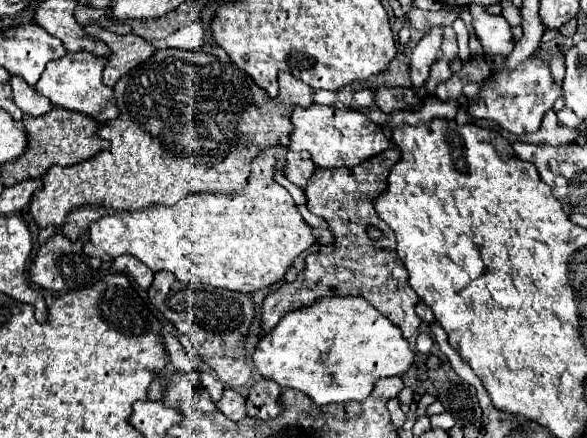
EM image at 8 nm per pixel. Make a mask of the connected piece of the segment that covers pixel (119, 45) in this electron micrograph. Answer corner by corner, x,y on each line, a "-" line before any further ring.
96,24
86,26
86,32
94,38
106,42
112,48
112,56
108,60
108,66
104,68
104,82
108,86
114,86
124,74
128,74
132,68
146,62
158,48
148,42
142,36
136,34
114,34
108,32

